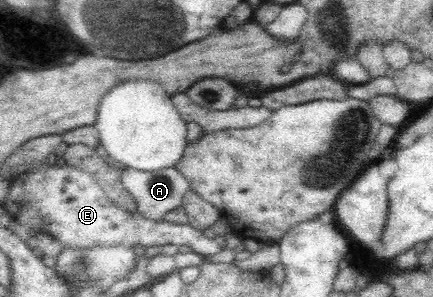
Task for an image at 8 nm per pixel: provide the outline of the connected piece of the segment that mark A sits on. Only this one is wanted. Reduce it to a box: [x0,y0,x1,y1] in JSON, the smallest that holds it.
[121,166,189,221]

